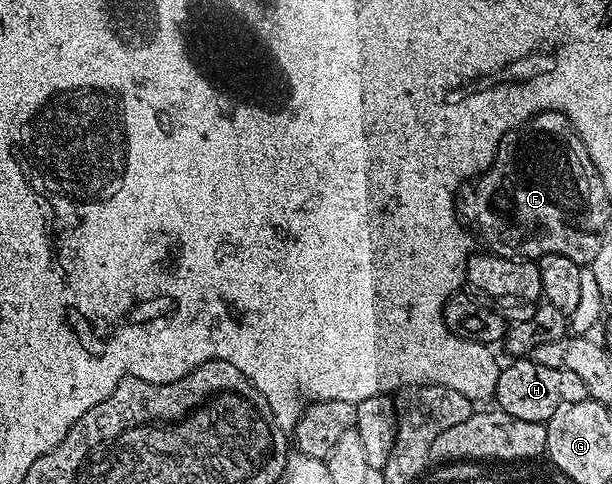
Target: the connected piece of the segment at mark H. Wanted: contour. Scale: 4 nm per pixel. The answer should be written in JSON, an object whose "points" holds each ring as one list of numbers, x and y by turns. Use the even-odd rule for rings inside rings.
{"points":[[517,359,500,370,497,375,496,408,500,412,524,421,548,422,551,415,559,407,567,403,579,403,586,400,587,394,583,379,571,371,563,371,555,367,543,367,532,359]]}

